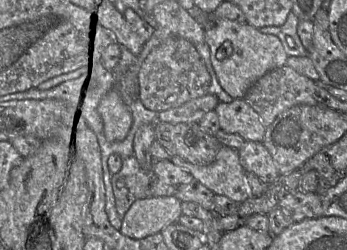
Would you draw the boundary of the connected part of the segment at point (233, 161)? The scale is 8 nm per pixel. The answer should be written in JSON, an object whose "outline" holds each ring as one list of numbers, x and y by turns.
{"outline":[[221,146,215,160,206,166,194,165,179,157,172,157,171,162,190,173,215,195,226,196,238,204,251,197,238,150]]}

